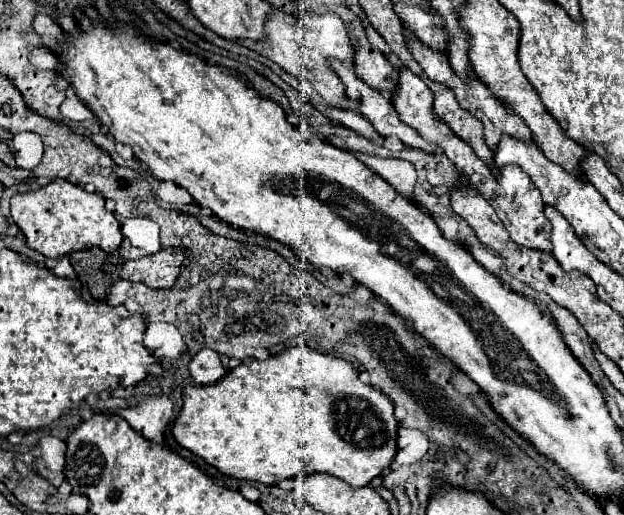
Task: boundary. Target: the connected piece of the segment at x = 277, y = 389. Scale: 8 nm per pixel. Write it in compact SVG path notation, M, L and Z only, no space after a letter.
M295 345L295 347L287 347L283 353L273 355L265 361L259 359L247 359L241 365L237 365L235 369L227 371L225 377L221 377L217 383L213 385L187 385L183 389L183 407L177 415L177 419L173 421L171 433L177 439L177 443L189 451L193 451L195 455L203 457L209 465L217 467L223 475L235 477L235 479L245 479L245 481L255 481L255 483L265 483L265 485L275 485L281 479L289 479L289 477L301 477L301 475L309 475L309 473L329 473L335 475L339 479L343 479L345 483L349 483L351 487L365 487L369 485L369 481L377 475L383 473L385 467L391 465L395 453L397 453L397 425L399 421L393 415L393 403L389 401L387 395L383 395L379 389L375 389L369 383L359 381L359 369L341 357L333 357L333 355L325 355L317 349L311 349L307 345Z

